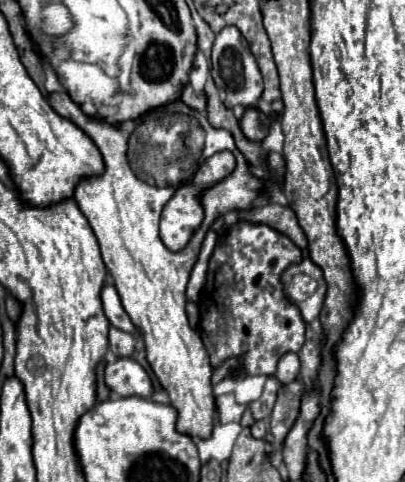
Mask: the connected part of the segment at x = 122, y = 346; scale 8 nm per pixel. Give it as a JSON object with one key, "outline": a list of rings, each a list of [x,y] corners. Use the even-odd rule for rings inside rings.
{"outline":[[[111,327],[109,329],[109,349],[117,357],[131,357],[133,349],[135,349],[135,339],[131,333],[125,333],[117,327]]]}

